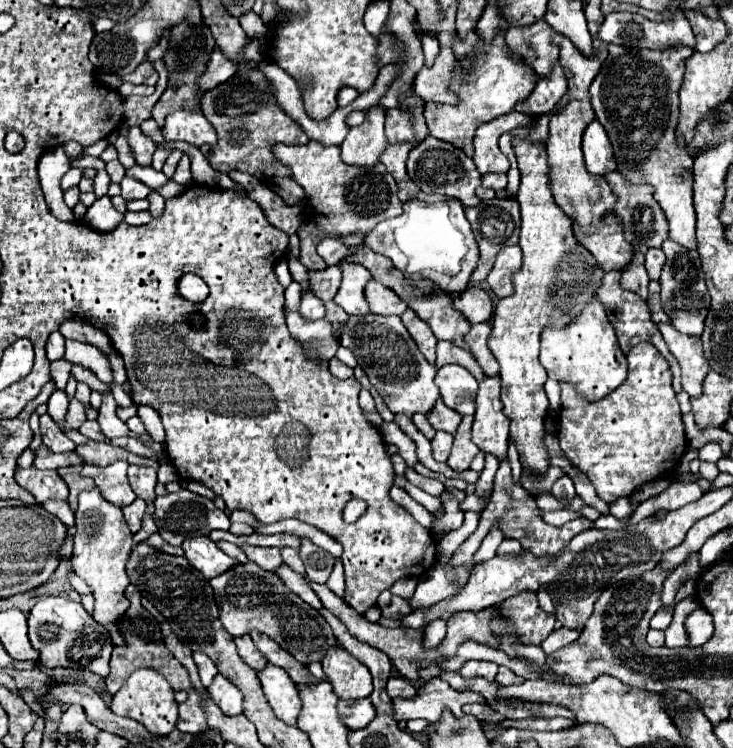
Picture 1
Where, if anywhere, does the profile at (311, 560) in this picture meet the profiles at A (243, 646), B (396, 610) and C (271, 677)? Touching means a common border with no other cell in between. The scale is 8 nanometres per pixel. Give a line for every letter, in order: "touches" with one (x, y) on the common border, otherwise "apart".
A: apart
B: apart
C: apart

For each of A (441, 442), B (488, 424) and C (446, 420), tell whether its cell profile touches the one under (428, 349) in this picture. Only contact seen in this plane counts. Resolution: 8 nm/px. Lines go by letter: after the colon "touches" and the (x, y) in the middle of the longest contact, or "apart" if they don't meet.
A: apart
B: apart
C: apart

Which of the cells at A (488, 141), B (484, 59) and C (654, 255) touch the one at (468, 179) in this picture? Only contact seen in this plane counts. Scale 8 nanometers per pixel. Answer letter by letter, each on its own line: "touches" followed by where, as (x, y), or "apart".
A: touches (476, 168)
B: touches (451, 144)
C: apart

